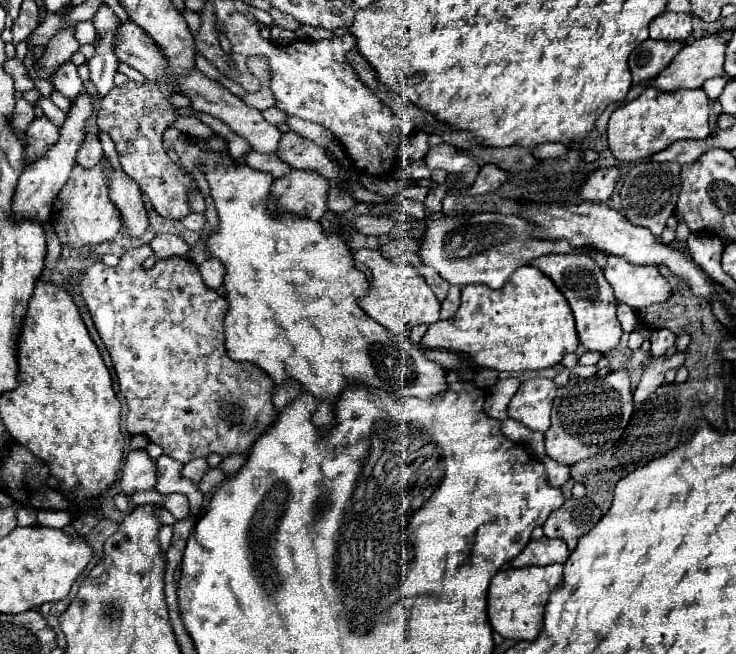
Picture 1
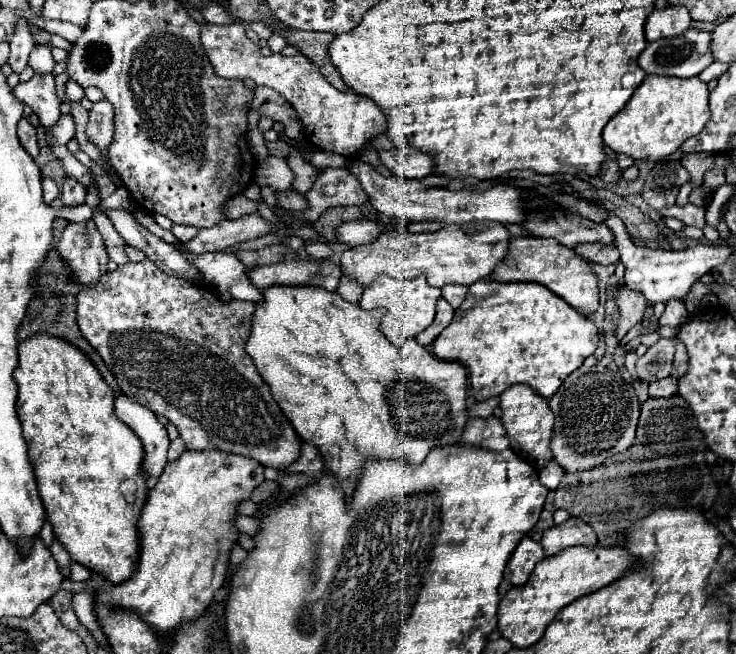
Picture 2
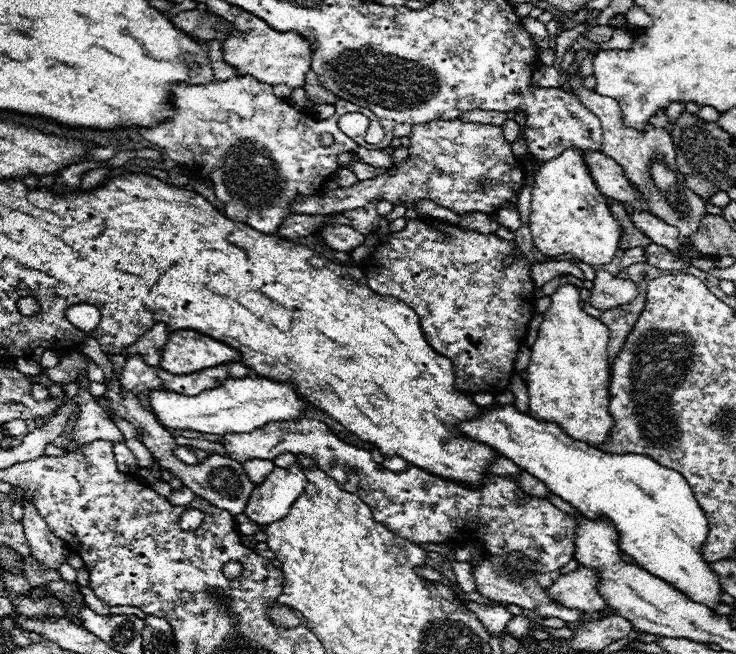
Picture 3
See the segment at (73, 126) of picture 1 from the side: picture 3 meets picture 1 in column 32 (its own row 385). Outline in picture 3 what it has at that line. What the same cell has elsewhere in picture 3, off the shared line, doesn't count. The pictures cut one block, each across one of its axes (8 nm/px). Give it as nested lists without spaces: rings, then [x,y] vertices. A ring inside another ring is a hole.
[[[220,364],[220,366],[214,366],[214,368],[204,368],[200,372],[180,374],[180,376],[170,374],[170,372],[160,368],[158,376],[162,380],[164,390],[194,396],[194,394],[200,394],[204,390],[212,390],[212,388],[222,386],[226,382],[226,378],[228,378],[228,364]]]

